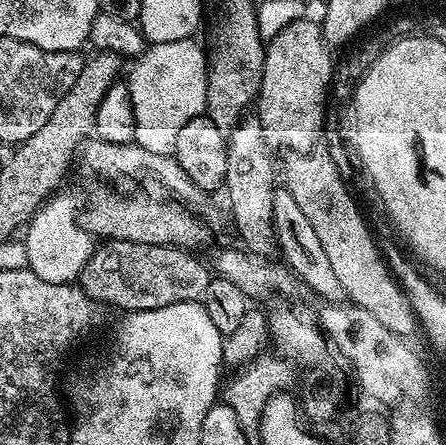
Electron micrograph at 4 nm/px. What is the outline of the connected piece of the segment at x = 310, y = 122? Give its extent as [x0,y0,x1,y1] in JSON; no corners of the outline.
[255,16,335,152]

